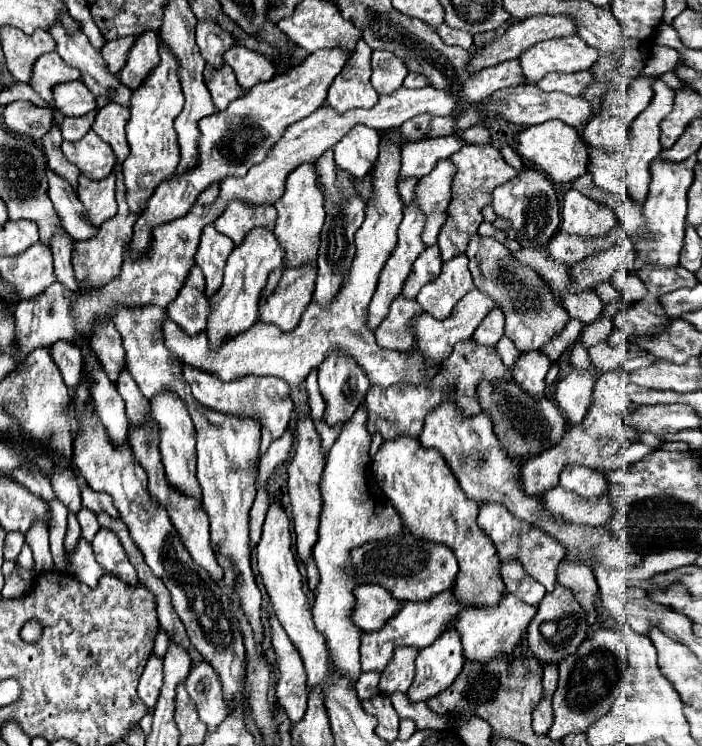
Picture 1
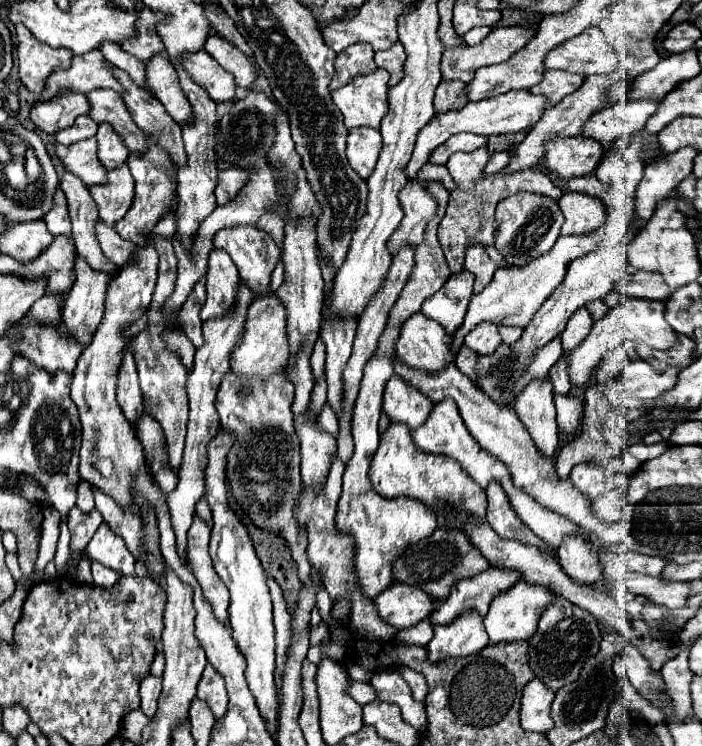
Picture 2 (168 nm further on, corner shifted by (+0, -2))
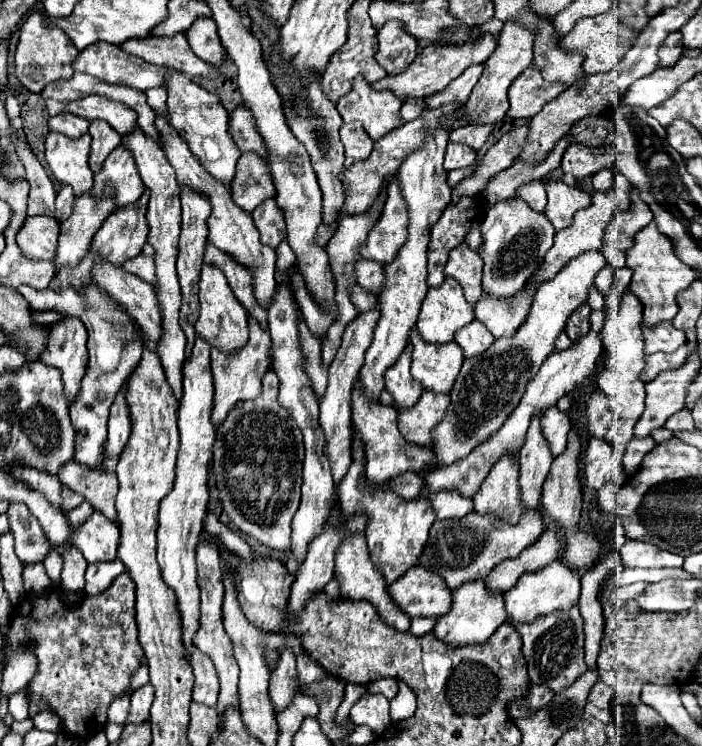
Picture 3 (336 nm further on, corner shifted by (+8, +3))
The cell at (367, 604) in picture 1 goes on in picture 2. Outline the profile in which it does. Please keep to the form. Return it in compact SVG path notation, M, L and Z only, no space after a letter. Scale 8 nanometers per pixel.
M391 584L385 592L377 594L373 602L379 618L397 630L415 626L433 610L433 600L425 596L425 592L405 584Z

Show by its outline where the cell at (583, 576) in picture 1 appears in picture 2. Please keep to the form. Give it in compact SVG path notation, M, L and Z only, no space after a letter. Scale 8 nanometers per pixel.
M567 536L557 550L563 572L579 584L595 584L601 578L597 554L579 536Z

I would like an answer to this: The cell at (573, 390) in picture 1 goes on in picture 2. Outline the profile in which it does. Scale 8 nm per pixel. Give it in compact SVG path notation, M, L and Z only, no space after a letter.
M555 394L555 408L557 408L557 424L559 430L565 434L573 432L583 416L583 402L571 394Z

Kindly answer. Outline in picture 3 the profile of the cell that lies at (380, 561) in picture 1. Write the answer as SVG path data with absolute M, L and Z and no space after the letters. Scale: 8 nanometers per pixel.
M529 509L521 515L517 525L509 525L503 519L493 519L493 515L479 515L471 511L461 519L435 521L429 533L427 547L419 559L419 565L437 571L449 589L475 579L485 579L495 565L505 559L515 559L521 551L533 545L543 533L543 517L539 511Z

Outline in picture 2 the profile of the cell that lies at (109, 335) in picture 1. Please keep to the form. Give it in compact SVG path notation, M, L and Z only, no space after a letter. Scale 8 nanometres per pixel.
M125 346L123 362L117 372L117 402L125 414L125 418L133 424L137 416L143 412L143 400L139 390L139 378L133 354L129 352L129 346Z

